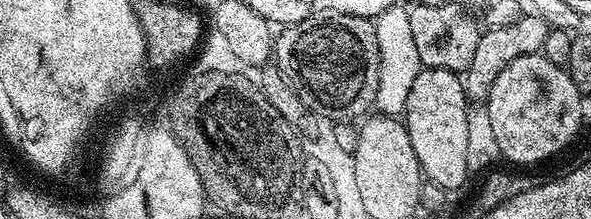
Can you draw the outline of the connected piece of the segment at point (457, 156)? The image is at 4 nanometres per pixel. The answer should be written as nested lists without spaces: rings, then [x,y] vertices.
[[[423,68],[419,76],[415,76],[415,84],[411,84],[411,93],[407,96],[403,121],[411,136],[411,148],[415,148],[415,156],[421,165],[421,172],[426,183],[446,192],[457,190],[470,177],[469,161],[467,160],[468,142],[471,137],[469,130],[469,112],[465,97],[465,84],[458,75],[449,70],[431,70]]]

